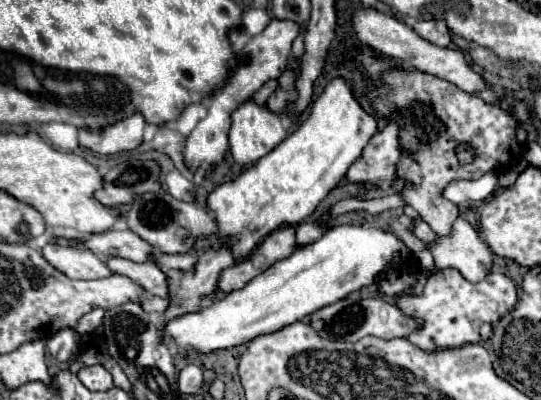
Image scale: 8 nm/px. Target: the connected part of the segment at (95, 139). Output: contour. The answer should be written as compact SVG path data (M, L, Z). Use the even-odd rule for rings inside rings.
M134 114L126 120L120 120L100 132L92 130L78 130L78 142L80 146L108 156L108 154L118 154L126 150L134 150L142 142L142 132L144 132L144 118L140 114Z

